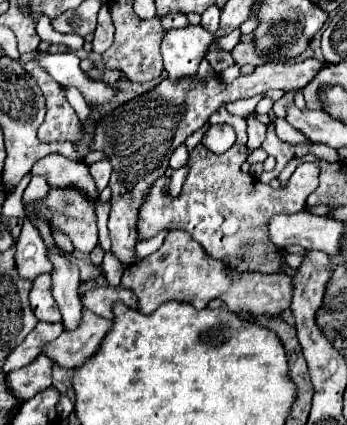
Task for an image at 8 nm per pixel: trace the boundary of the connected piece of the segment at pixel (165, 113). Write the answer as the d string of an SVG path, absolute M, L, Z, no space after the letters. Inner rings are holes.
M308 58L298 64L284 64L284 62L268 62L256 66L256 70L248 76L238 76L232 84L224 84L222 80L208 78L208 84L202 84L196 78L186 80L162 80L150 92L126 102L124 106L116 108L112 114L104 116L104 122L96 128L96 138L92 150L104 150L106 158L112 164L112 178L110 178L110 218L108 230L112 240L114 256L124 264L134 264L134 244L138 242L136 236L136 214L142 204L144 194L152 186L156 178L160 178L166 168L170 154L194 132L198 132L208 116L216 112L222 104L228 104L238 98L250 98L256 94L264 94L272 88L278 90L300 90L304 88L316 72L320 72L326 64Z

